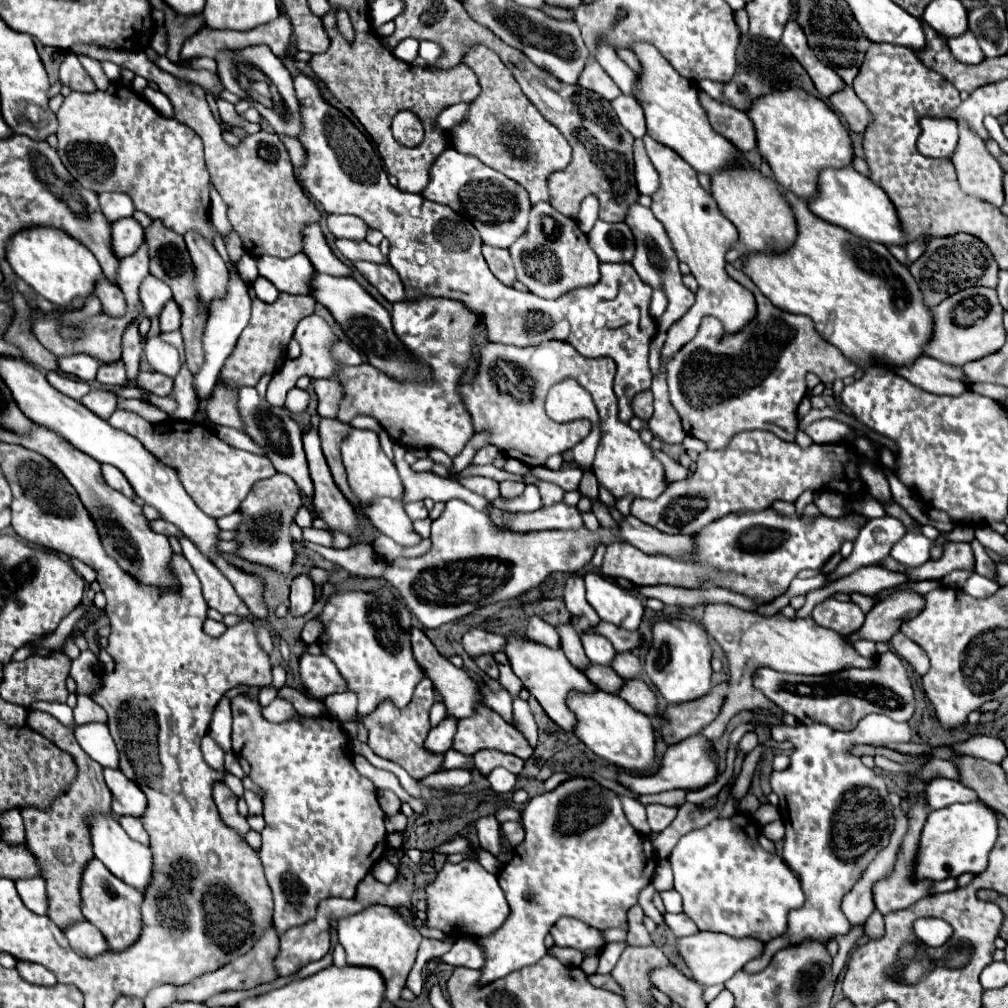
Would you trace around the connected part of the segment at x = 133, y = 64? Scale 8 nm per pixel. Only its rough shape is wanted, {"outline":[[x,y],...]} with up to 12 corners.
{"outline":[[75,44],[159,84],[205,146],[211,180],[253,258],[291,258],[321,210],[289,150],[259,130],[221,138],[205,90],[143,52]]}

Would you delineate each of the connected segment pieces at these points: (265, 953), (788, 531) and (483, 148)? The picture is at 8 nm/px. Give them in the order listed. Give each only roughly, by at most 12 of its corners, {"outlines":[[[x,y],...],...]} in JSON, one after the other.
{"outlines":[[[269,928],[247,954],[177,988],[205,1002],[279,978],[279,936]],[[735,512],[693,560],[607,544],[601,574],[769,602],[821,570],[857,516]],[[469,48],[481,92],[449,130],[461,154],[547,202],[571,146],[493,50]]]}

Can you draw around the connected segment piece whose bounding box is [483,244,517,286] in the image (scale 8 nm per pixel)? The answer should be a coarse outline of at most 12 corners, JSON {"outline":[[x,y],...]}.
{"outline":[[483,246],[489,270],[505,284],[517,282],[509,250]]}

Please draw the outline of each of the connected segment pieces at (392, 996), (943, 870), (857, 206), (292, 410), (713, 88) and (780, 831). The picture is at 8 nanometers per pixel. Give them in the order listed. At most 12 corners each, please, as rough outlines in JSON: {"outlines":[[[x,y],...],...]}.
{"outlines":[[[383,904],[339,920],[347,964],[379,970],[389,1002],[415,964],[421,932]],[[981,800],[933,810],[915,878],[979,874],[997,840]],[[851,166],[809,208],[863,240],[907,246],[895,204]],[[295,386],[287,392],[289,414],[305,412],[309,394]],[[702,80],[695,87],[705,90],[715,100],[721,98],[724,84]],[[781,820],[763,826],[763,834],[773,842],[783,840]]]}

